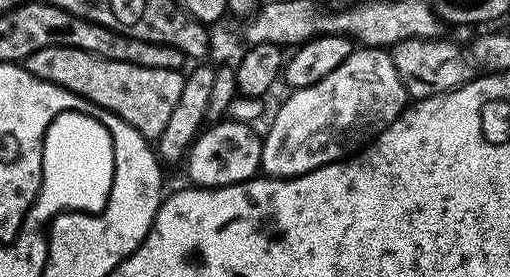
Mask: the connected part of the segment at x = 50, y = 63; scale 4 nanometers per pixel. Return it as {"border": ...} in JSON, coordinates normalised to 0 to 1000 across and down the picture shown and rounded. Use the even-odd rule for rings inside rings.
{"border":[[[96,162],[88,177],[73,177],[73,191],[57,191],[49,238],[65,278],[124,314],[222,404],[269,462],[282,495],[310,495],[318,480],[320,455],[331,437],[331,408],[347,394],[361,289],[351,256],[265,242],[259,227],[208,213],[167,177],[120,162]]]}

